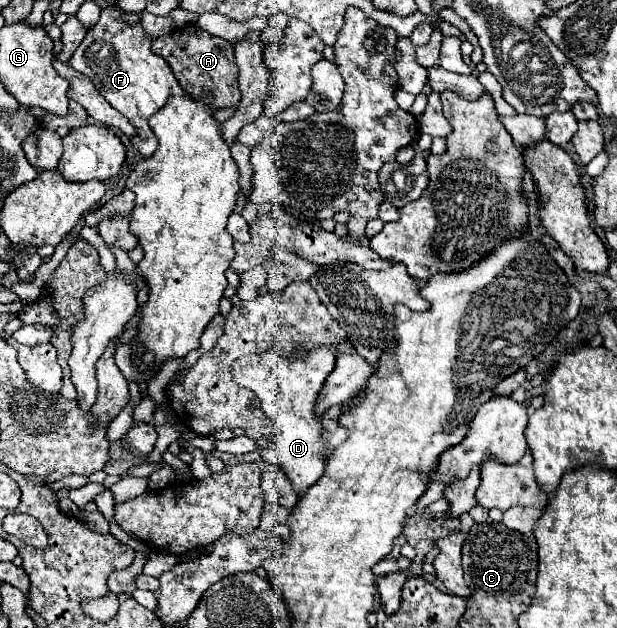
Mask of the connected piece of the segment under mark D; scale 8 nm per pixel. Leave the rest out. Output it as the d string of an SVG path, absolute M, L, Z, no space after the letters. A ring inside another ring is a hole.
M280 347L276 349L268 349L266 353L254 353L254 355L246 355L246 357L240 357L236 363L234 363L234 381L238 385L244 385L246 389L252 389L258 399L262 399L262 411L266 413L266 417L270 421L274 421L276 429L278 429L278 437L270 443L270 449L276 453L278 461L282 463L290 483L292 483L292 489L300 495L304 495L308 491L308 487L312 487L324 473L326 473L326 467L328 467L328 457L324 451L326 451L326 445L328 445L328 437L326 437L326 429L322 425L322 415L316 413L316 403L318 403L318 395L320 395L320 389L326 381L326 377L332 373L334 369L334 363L336 363L336 351L332 349L314 349L314 351L308 351L308 353L296 353L294 357L286 357L286 355L280 355L276 353Z

